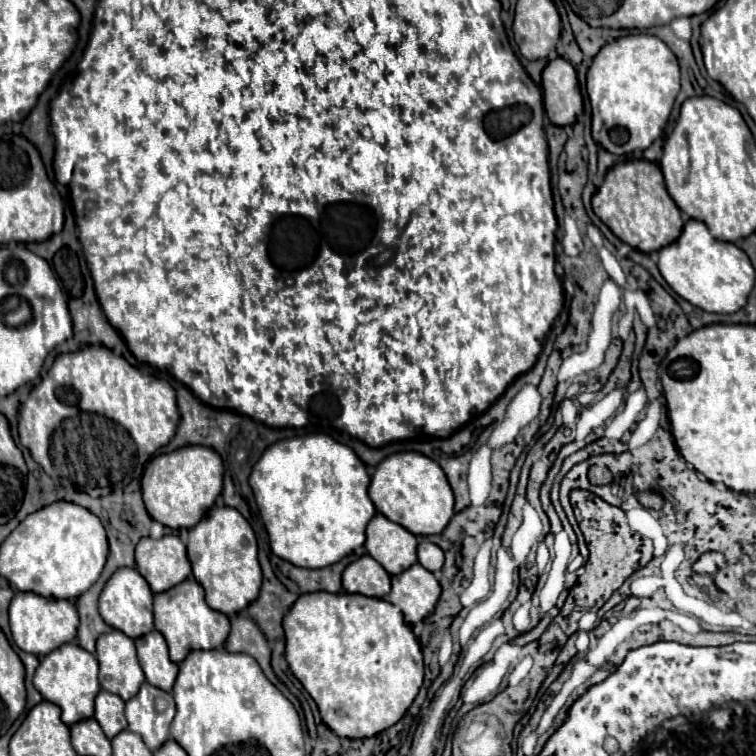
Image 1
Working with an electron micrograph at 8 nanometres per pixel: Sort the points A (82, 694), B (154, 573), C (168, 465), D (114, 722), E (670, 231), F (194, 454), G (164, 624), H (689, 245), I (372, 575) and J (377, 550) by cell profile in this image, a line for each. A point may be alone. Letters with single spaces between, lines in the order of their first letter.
A
B
C F
D
E
G
H
I
J

